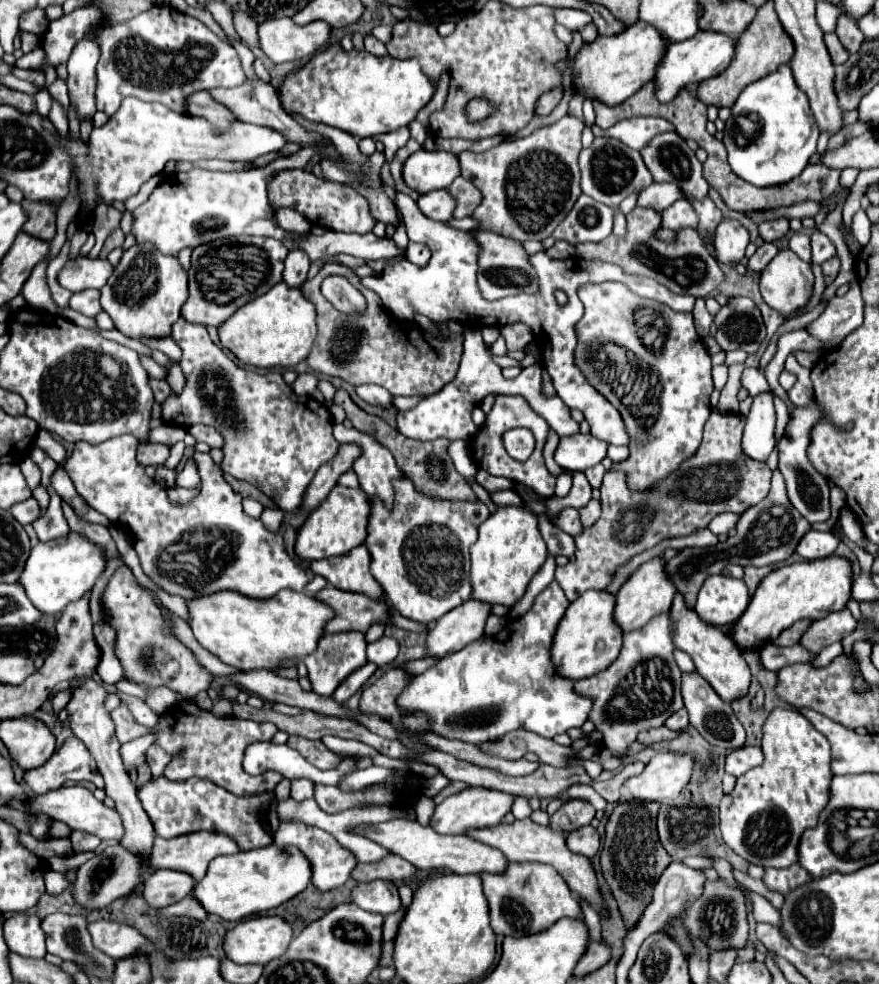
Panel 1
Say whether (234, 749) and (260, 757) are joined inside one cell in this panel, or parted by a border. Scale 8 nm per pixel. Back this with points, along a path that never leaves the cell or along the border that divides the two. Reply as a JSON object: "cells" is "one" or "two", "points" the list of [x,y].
{"cells":"two","points":[[271,741],[251,744],[245,750],[243,768],[246,773],[253,776],[258,776],[265,772],[276,772],[280,773],[283,778]]}

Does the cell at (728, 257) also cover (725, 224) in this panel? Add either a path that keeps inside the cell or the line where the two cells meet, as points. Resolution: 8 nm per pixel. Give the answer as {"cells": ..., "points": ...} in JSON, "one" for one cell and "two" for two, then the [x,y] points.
{"cells":"one","points":[[725,241]]}

